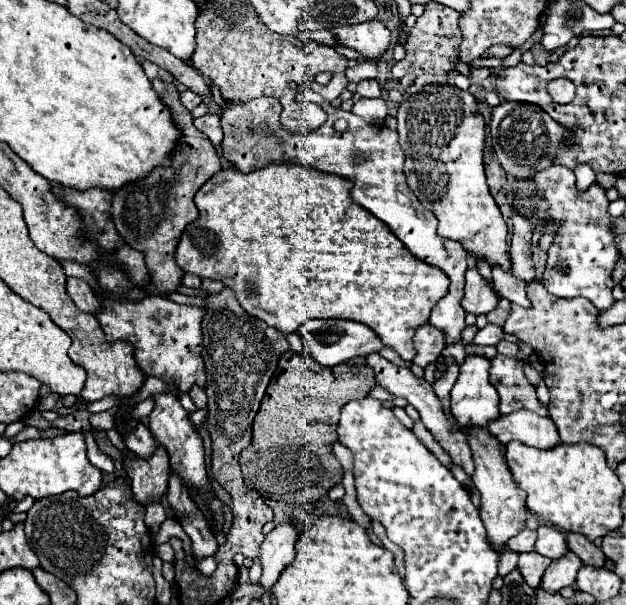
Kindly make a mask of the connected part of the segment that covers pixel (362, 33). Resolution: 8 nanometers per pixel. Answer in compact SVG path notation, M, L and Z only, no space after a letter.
M363 21L357 25L343 25L343 27L335 27L329 29L333 39L341 41L347 47L357 49L359 53L365 55L365 59L381 59L381 53L389 47L391 43L391 33L389 29L377 21Z

